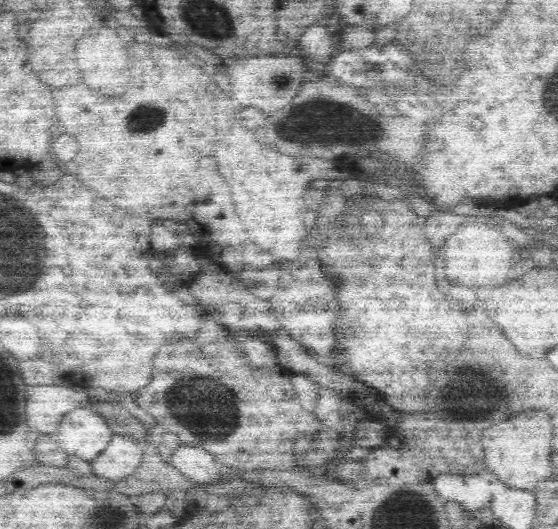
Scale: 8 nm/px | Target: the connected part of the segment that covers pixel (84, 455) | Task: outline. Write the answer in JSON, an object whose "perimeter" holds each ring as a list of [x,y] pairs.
{"perimeter":[[[83,404],[65,415],[55,438],[65,452],[92,463],[107,448],[113,435],[107,422]]]}

